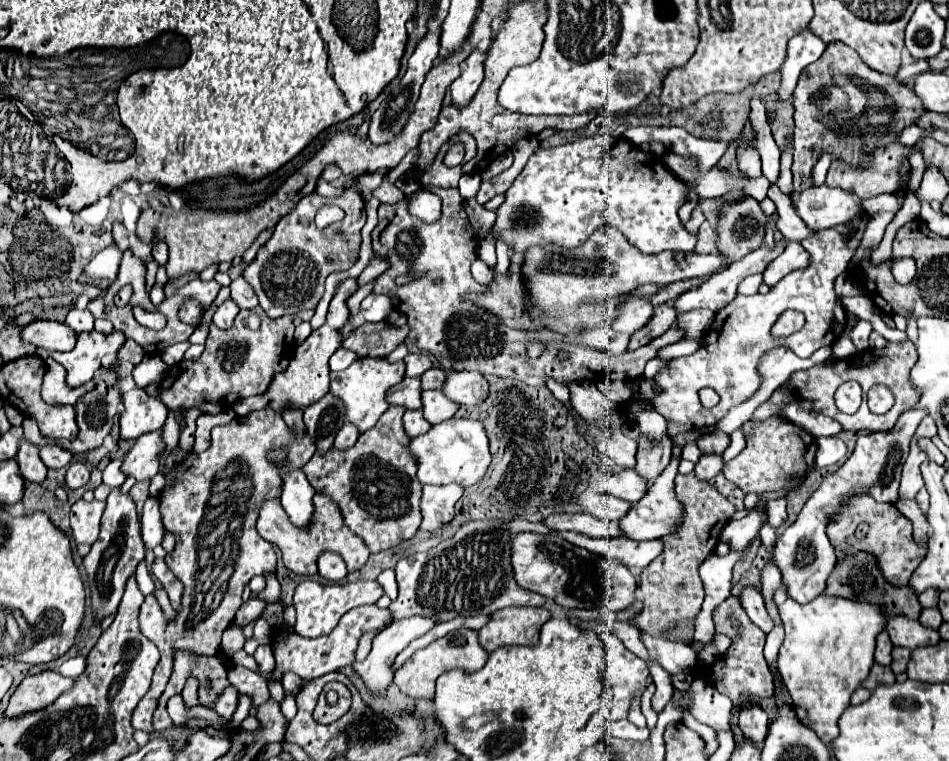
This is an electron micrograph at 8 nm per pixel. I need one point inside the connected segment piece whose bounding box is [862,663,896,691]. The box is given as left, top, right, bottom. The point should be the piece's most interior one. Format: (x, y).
(880, 675)

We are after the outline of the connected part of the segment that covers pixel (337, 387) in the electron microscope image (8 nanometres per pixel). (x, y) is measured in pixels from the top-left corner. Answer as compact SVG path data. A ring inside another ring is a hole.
M362 357L362 359L356 359L348 369L330 373L330 393L334 393L336 397L340 397L344 401L348 421L358 425L360 431L368 431L390 407L390 403L386 401L388 389L394 387L396 383L400 383L402 379L404 379L402 361L390 363L384 357Z

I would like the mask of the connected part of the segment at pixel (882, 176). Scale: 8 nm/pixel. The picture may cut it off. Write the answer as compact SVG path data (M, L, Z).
M900 143L876 147L868 167L848 167L848 163L840 163L840 159L836 159L828 169L826 185L840 187L860 199L876 197L880 193L894 193L898 189L898 165L902 163L902 157L912 151L914 149L908 151Z

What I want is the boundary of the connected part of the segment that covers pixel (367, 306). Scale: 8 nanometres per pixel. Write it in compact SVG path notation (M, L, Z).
M368 295L364 301L362 301L362 307L360 307L360 313L364 315L364 319L368 323L374 323L374 321L386 321L388 315L394 311L394 305L392 305L392 299L386 297L386 295Z

